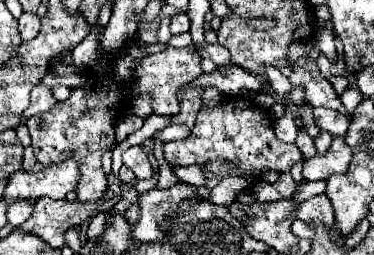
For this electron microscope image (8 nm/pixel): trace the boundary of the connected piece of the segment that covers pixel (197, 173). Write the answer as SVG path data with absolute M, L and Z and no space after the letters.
M198 165L186 167L176 166L173 171L177 179L183 183L189 183L195 186L205 186L205 174Z

